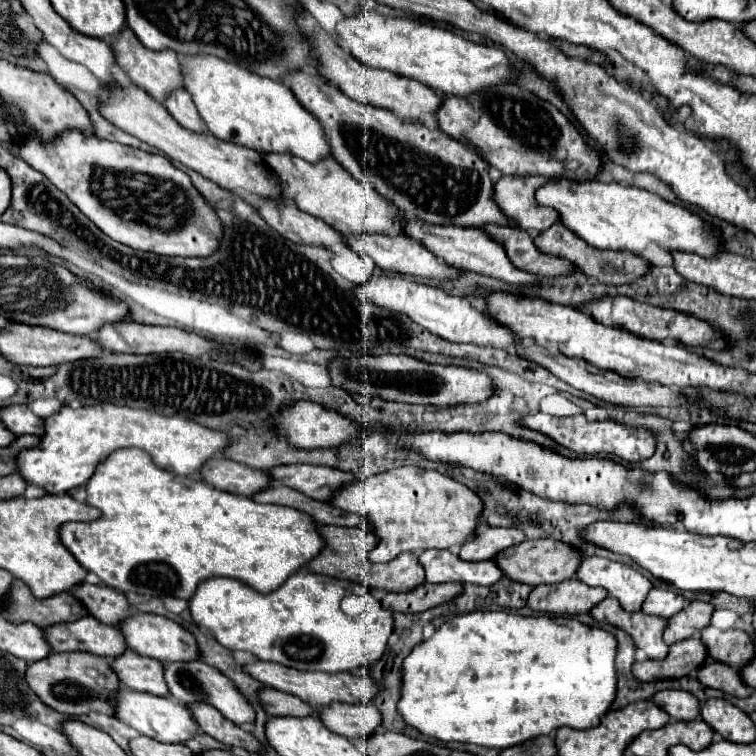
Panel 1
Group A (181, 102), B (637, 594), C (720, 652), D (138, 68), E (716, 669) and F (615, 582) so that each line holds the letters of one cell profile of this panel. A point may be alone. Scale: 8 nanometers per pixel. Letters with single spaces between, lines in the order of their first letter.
A
B F
C
D
E

